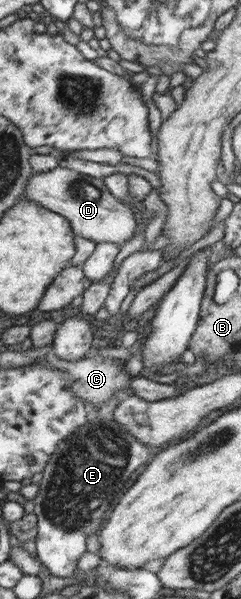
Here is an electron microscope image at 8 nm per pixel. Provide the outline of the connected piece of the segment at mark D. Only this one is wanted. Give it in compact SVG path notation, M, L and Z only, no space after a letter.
M57 166L45 172L33 173L24 188L22 199L33 201L64 216L75 230L75 235L81 235L97 244L111 242L122 245L135 233L137 223L134 211L110 193L103 178L81 175L75 170Z

